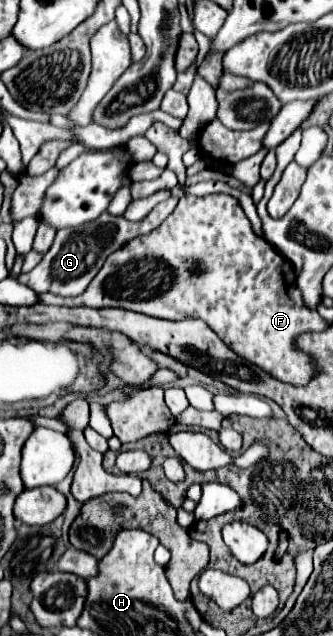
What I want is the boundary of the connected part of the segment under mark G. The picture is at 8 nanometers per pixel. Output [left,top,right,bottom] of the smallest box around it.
[18,196,178,296]

